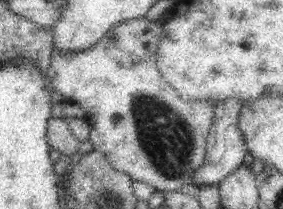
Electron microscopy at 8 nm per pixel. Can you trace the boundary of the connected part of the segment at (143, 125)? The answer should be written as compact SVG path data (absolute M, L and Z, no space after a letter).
M144 16L117 24L92 47L82 51L62 51L53 45L45 79L56 96L84 109L84 119L91 125L90 141L94 150L106 157L115 171L127 174L133 182L142 181L163 192L182 192L188 186L202 189L196 184L196 171L204 167L215 105L210 99L200 99L200 103L184 101L176 88L163 78L157 66L162 33L160 22Z

